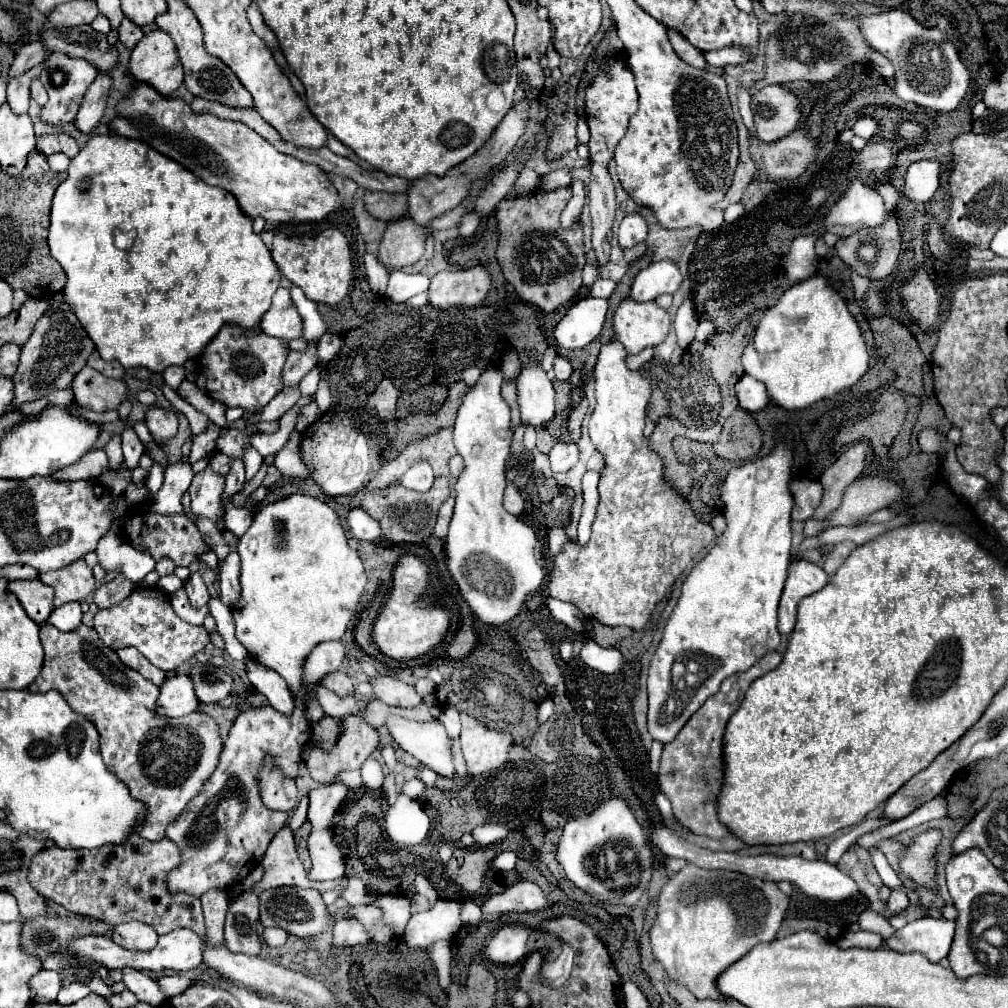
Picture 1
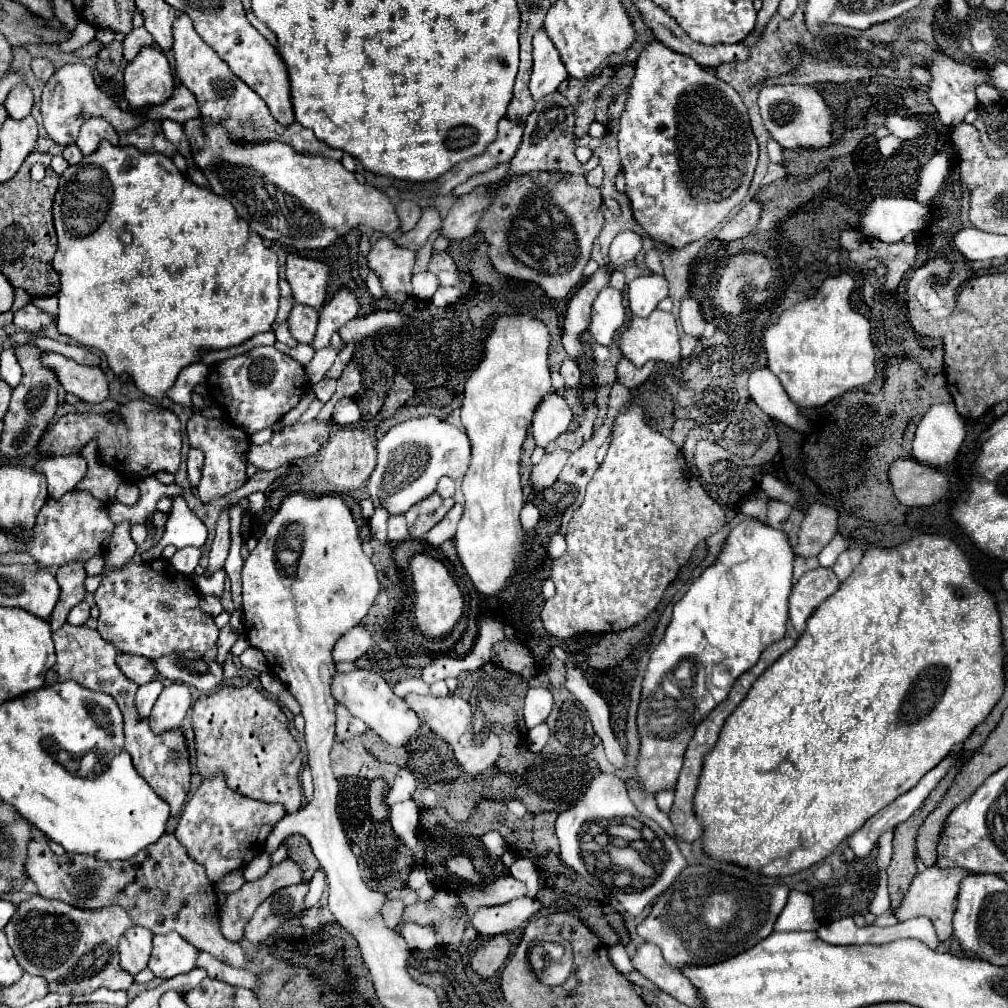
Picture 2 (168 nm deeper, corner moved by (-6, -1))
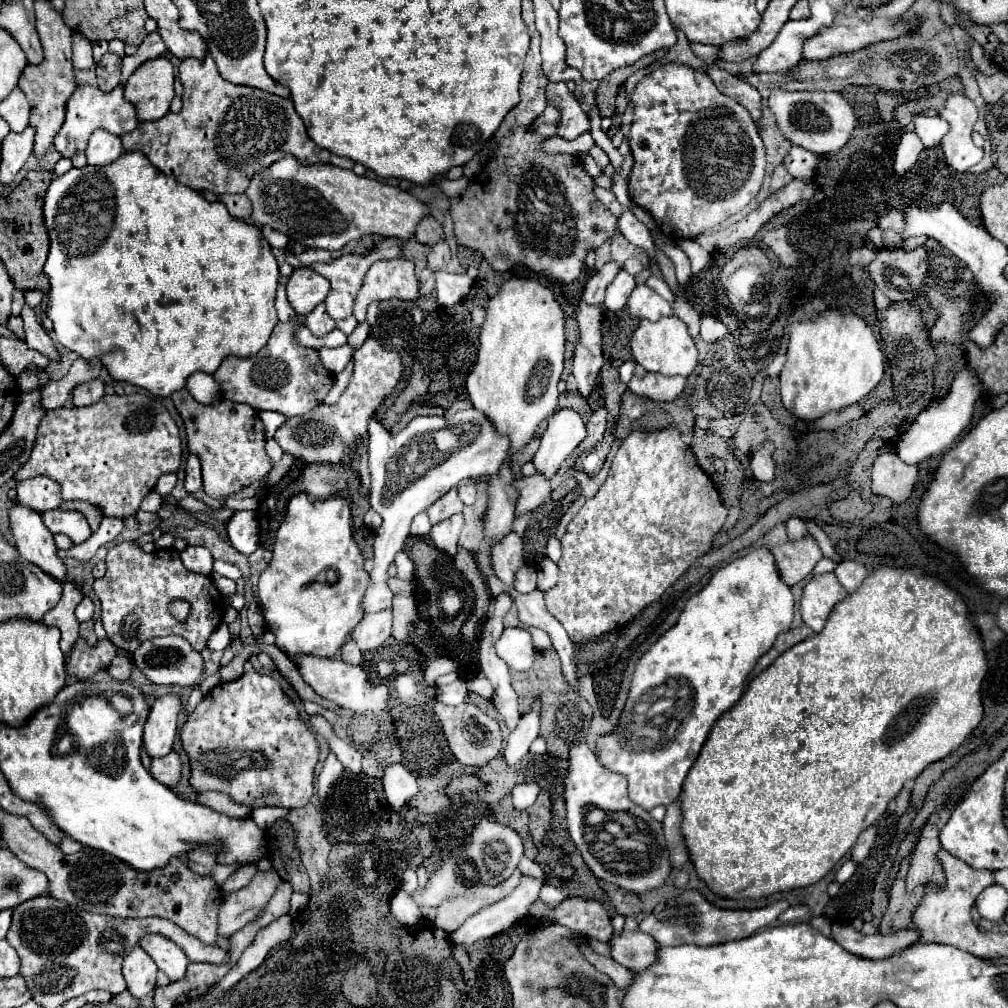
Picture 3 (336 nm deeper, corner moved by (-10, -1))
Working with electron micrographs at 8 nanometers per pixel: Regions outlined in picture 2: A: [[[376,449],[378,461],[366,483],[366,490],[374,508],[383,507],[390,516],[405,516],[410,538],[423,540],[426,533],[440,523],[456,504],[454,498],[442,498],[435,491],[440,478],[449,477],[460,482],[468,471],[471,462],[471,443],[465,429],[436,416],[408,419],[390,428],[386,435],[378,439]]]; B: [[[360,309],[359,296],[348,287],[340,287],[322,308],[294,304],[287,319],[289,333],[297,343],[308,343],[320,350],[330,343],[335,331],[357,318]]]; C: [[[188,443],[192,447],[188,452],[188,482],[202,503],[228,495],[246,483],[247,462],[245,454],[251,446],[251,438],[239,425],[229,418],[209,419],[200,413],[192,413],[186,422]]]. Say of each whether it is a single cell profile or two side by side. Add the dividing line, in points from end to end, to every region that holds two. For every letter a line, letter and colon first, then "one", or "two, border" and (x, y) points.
A: two, border (434, 492), (416, 502), (405, 515)
B: two, border (319, 309), (318, 322), (311, 344)
C: two, border (192, 448), (196, 447), (203, 453), (201, 475), (195, 490)

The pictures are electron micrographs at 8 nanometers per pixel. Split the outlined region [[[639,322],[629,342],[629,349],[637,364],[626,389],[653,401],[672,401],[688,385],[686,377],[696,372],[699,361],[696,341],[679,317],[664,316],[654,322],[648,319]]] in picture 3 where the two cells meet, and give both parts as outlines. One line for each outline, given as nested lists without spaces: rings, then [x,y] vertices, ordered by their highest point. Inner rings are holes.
[[[676,316],[660,317],[658,321],[641,319],[629,342],[629,349],[637,365],[646,371],[662,373],[667,376],[688,377],[696,372],[699,352],[695,339],[690,335],[688,326]]]
[[[637,364],[633,372],[632,380],[626,389],[653,401],[672,401],[679,397],[688,385],[685,377],[652,373]]]

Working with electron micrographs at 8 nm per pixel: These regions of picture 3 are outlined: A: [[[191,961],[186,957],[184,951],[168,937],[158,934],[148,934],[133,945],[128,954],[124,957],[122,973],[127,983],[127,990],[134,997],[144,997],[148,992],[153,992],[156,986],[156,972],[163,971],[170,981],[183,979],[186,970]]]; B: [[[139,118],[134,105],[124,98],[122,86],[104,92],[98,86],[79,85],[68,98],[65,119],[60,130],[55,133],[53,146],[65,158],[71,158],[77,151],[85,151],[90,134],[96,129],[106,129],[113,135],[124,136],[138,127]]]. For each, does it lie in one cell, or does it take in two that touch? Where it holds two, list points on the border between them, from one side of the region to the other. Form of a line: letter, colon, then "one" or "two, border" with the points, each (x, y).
A: two, border (137, 944), (147, 952), (159, 969)
B: one

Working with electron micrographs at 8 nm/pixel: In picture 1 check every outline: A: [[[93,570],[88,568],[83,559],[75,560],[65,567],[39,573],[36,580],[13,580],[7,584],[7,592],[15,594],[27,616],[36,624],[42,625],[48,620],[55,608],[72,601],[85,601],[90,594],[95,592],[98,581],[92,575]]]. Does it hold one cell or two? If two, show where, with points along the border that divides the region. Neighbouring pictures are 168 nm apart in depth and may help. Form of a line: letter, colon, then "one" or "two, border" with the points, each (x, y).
A: two, border (38, 579), (47, 583), (54, 590), (52, 603), (55, 607)

